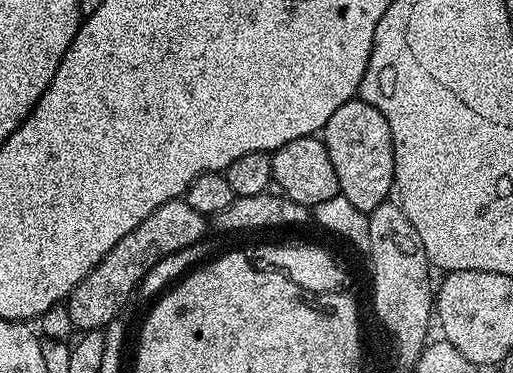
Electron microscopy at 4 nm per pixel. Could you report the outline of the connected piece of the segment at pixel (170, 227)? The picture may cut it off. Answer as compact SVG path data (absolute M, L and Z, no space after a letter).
M183 198L163 202L135 230L131 230L98 262L75 286L67 301L69 320L77 330L104 330L110 321L120 317L121 307L129 300L133 287L156 266L160 260L176 254L180 248L189 248L205 236L206 217L195 214Z

